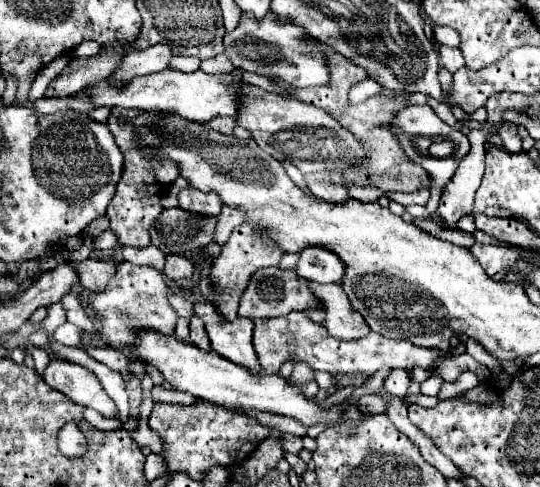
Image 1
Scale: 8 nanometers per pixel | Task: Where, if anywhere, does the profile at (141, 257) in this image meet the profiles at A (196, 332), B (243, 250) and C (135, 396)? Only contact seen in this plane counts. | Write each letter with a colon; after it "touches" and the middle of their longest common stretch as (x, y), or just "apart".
A: apart
B: apart
C: apart

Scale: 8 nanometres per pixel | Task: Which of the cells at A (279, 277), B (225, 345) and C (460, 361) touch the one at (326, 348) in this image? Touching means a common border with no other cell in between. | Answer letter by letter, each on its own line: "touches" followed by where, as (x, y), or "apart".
A: touches (282, 315)
B: touches (253, 347)
C: touches (441, 360)

